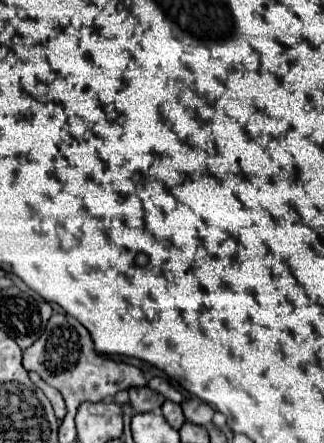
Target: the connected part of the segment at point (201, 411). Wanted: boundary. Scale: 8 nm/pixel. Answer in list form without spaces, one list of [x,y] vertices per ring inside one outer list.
[[[190,398],[190,400],[182,402],[182,410],[184,410],[186,420],[192,424],[198,424],[198,426],[210,424],[212,416],[214,416],[214,408],[198,398]]]

